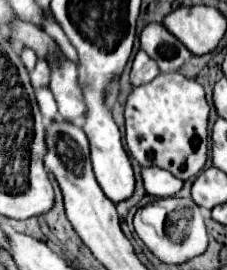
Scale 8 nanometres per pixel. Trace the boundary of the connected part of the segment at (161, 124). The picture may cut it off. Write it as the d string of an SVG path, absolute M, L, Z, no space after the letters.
M140 50L130 70L130 82L138 88L130 94L124 110L128 152L140 162L140 166L158 166L182 180L196 178L204 170L210 140L210 106L206 102L206 92L196 80L186 78L180 72L158 74L158 64Z

